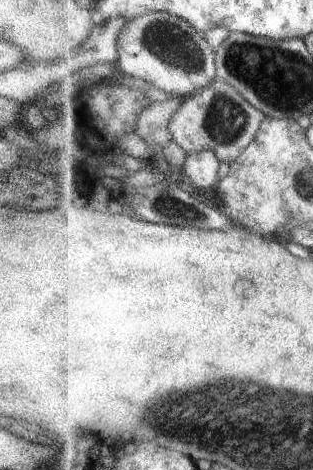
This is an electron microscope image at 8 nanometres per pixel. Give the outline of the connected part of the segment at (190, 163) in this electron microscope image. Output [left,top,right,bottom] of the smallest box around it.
[179,150,221,192]

